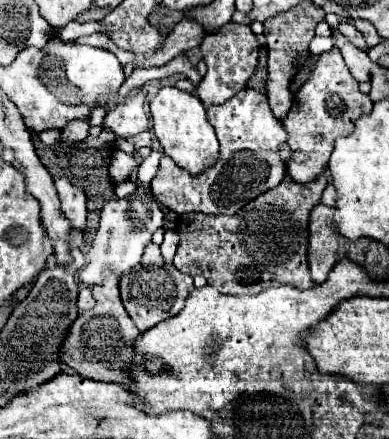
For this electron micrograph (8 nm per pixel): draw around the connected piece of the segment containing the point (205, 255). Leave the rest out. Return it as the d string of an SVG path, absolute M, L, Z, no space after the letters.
M326 172L310 184L292 182L286 178L272 190L264 192L246 204L234 216L182 214L178 218L180 246L174 256L174 266L188 276L204 276L210 286L222 294L254 296L270 286L296 286L308 290L314 286L308 270L308 216L320 204L328 184Z

